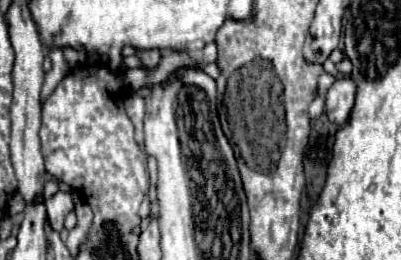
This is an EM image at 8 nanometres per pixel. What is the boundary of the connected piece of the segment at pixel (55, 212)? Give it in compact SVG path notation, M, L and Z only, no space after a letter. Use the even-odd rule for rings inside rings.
M57 191L51 199L45 199L45 205L47 205L47 217L49 217L51 229L53 231L61 231L67 211L73 209L71 195L63 193L63 191Z

